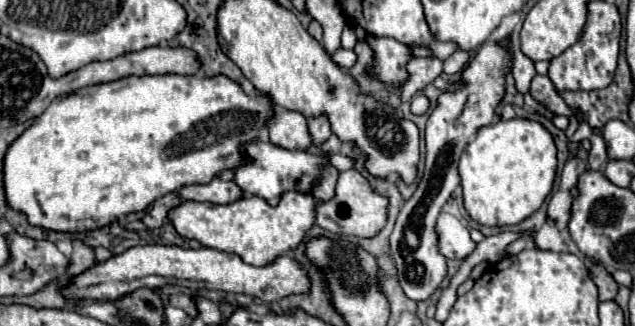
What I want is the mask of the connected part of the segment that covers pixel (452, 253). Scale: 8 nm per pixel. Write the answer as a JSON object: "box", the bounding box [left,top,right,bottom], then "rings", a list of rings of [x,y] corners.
{"box":[435,211,475,259],"rings":[[[447,211],[439,213],[435,231],[437,231],[437,249],[447,259],[465,259],[475,249],[475,243],[469,237],[469,229]]]}

